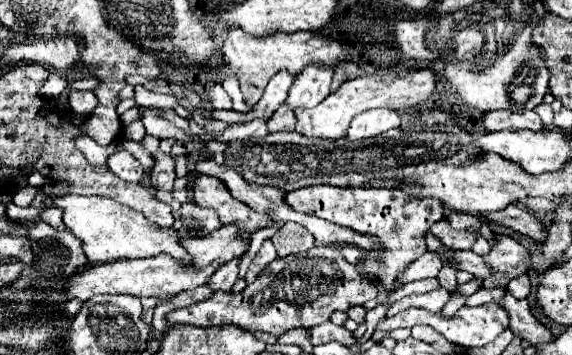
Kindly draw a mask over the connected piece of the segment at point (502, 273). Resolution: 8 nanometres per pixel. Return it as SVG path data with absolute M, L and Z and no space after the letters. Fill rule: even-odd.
M494 234L494 244L488 254L484 254L484 262L490 268L488 278L484 280L486 289L496 286L506 286L512 278L522 274L530 266L528 248L524 248L520 242L516 242L510 236Z

